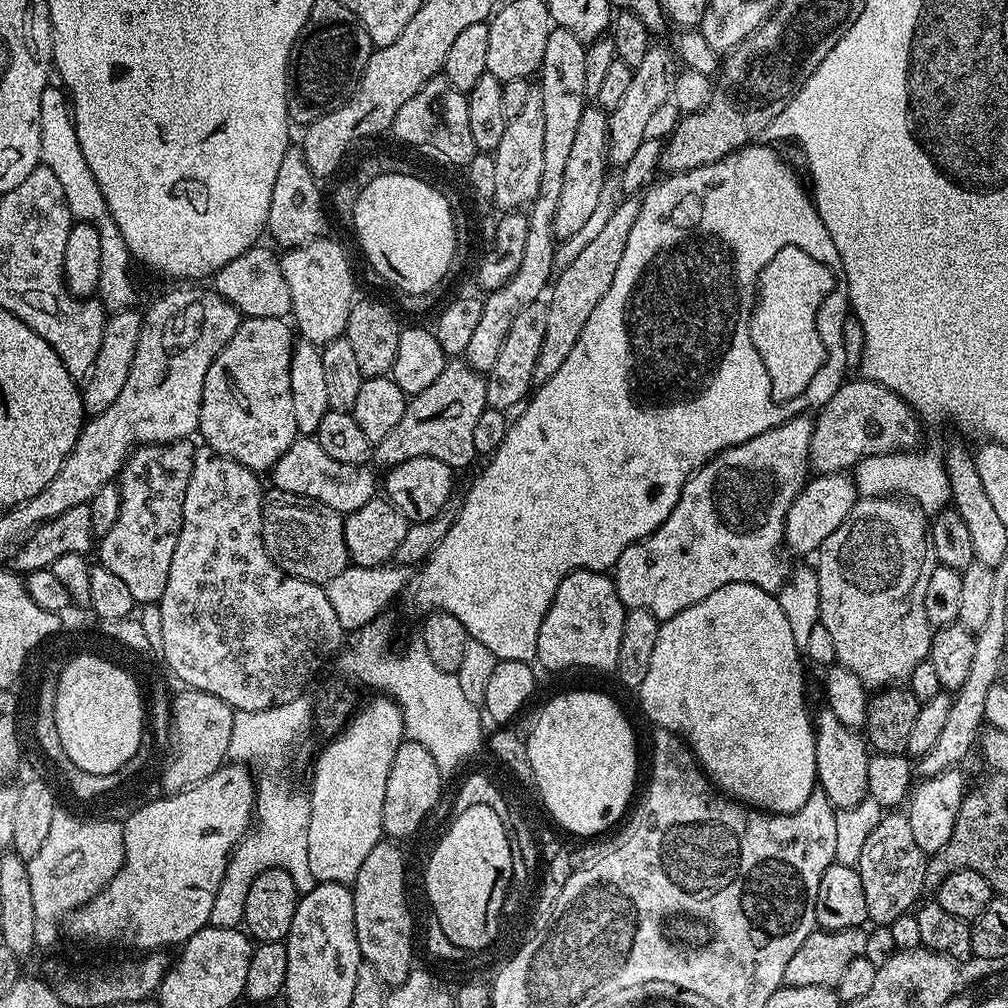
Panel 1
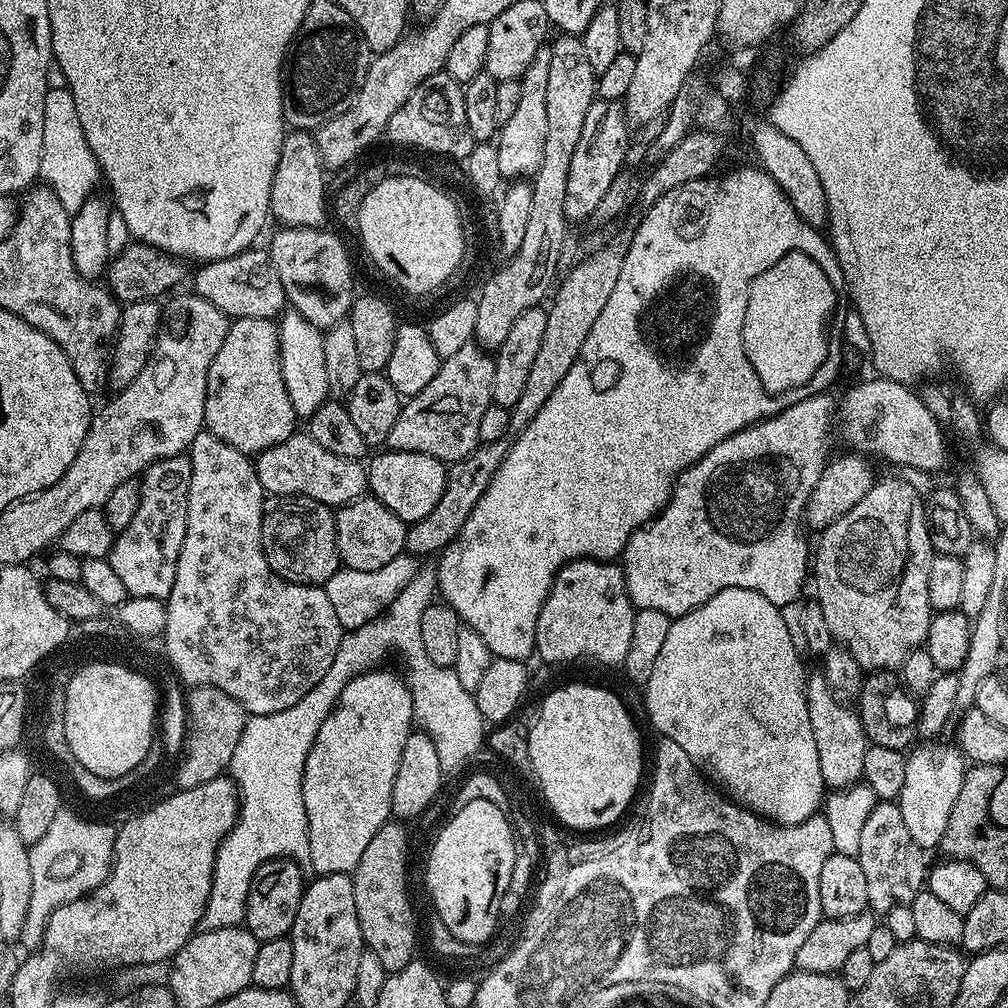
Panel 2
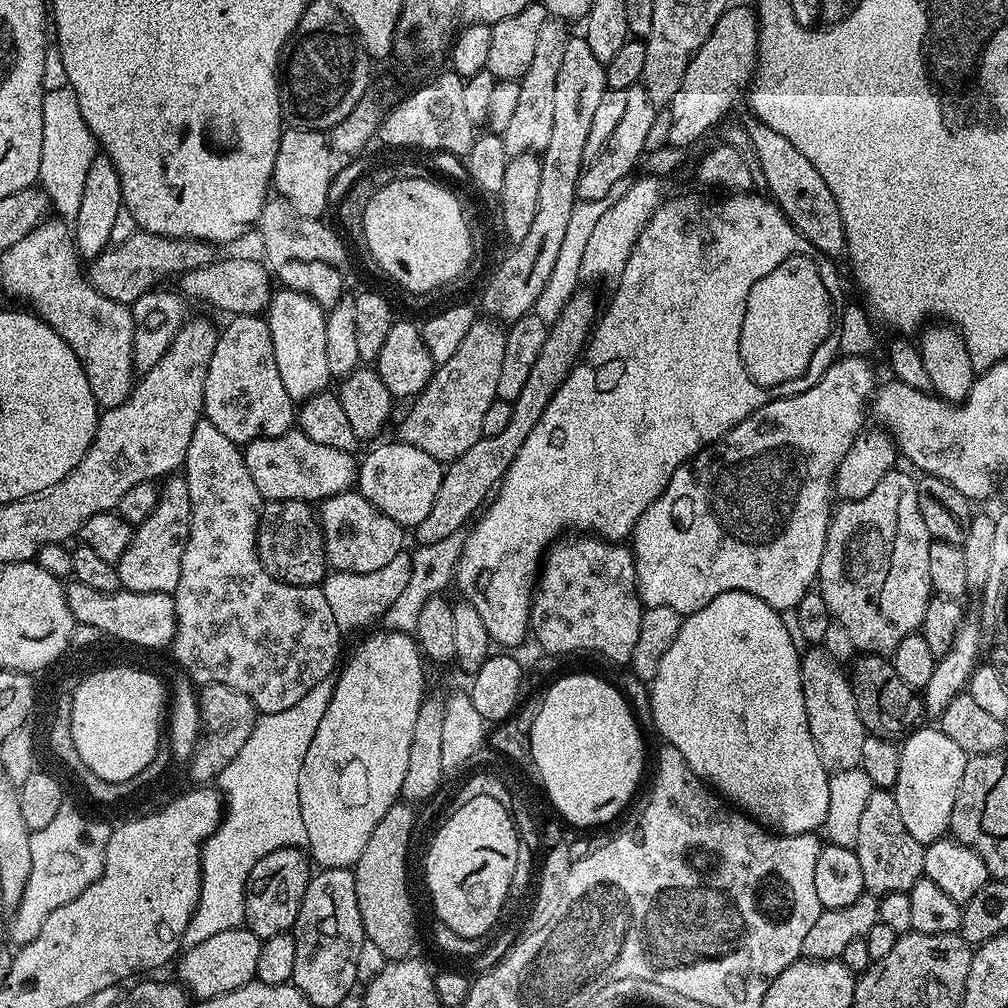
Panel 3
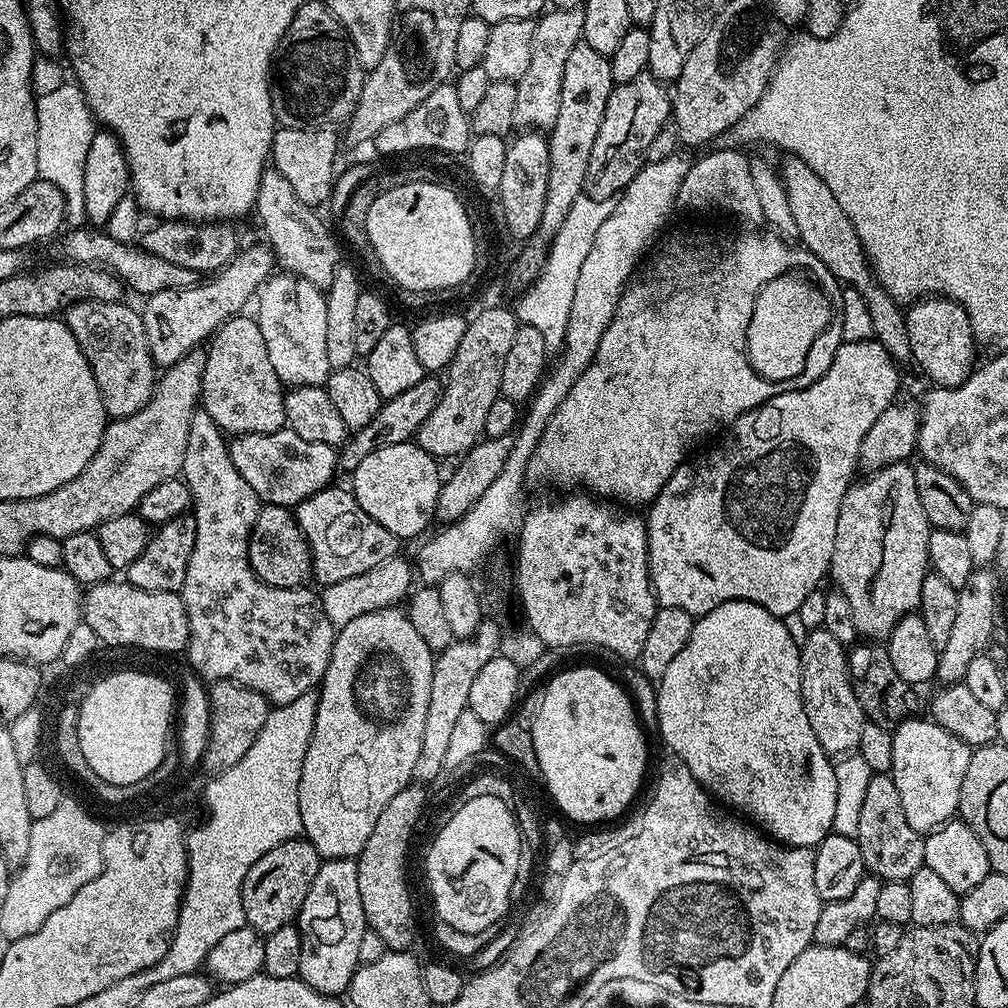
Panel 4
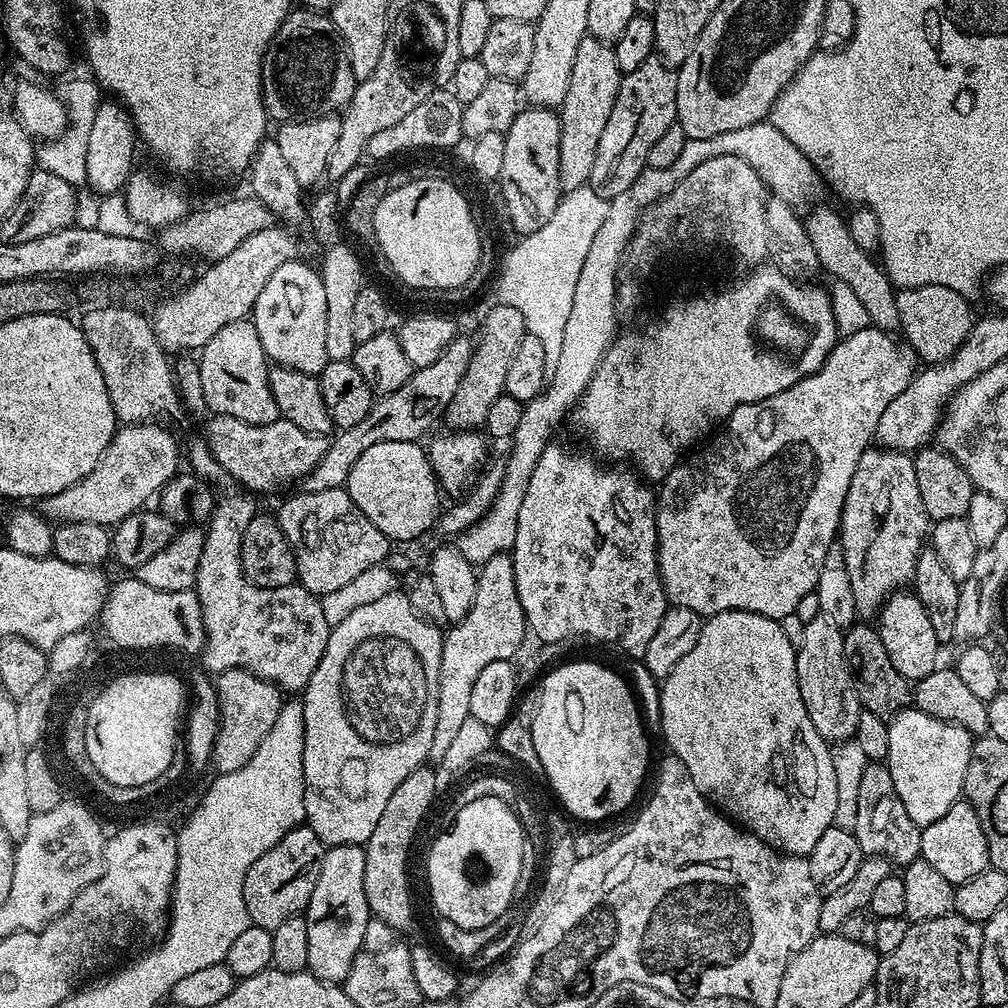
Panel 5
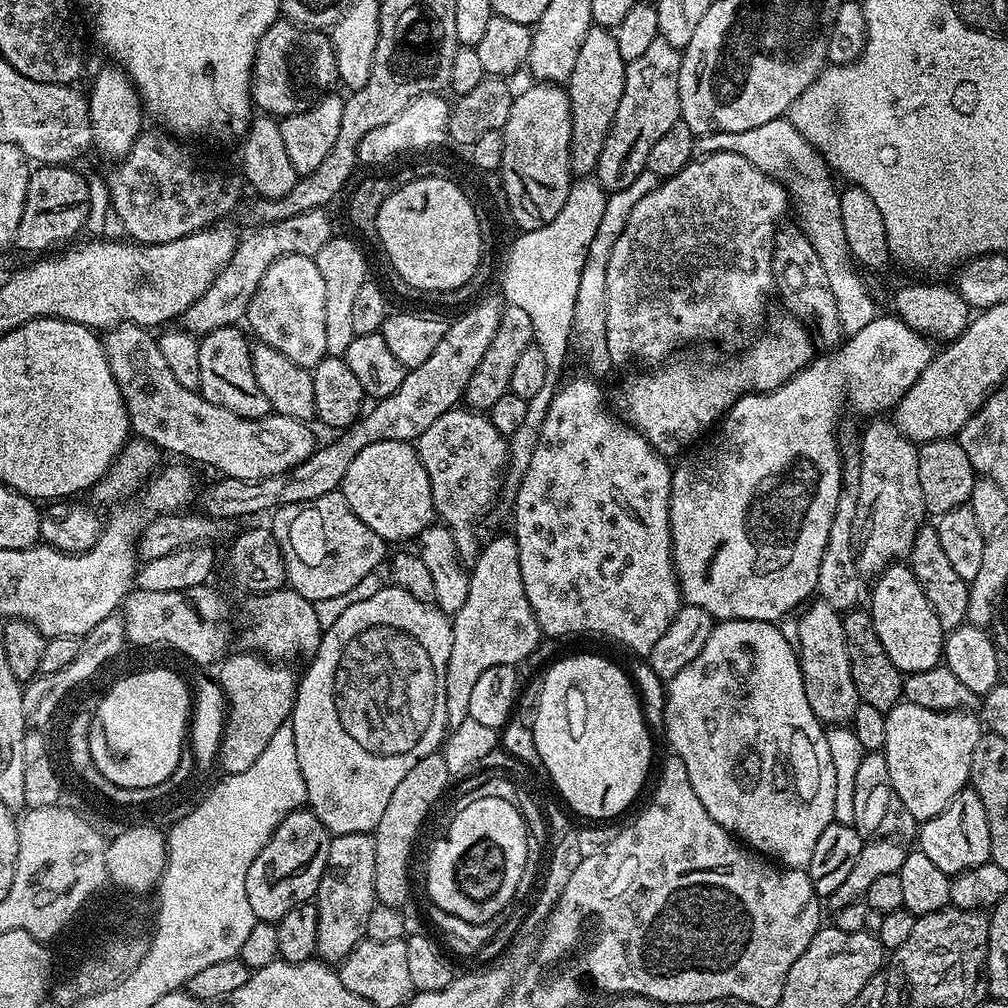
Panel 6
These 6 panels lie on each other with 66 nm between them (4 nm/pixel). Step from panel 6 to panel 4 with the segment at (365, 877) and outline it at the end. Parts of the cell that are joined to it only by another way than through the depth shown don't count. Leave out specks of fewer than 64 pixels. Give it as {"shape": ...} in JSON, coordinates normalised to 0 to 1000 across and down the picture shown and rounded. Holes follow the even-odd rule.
{"shape":[[[352,852],[321,853],[312,875],[308,875],[308,887],[300,895],[296,910],[300,927],[300,954],[296,954],[297,972],[324,988],[336,989],[344,985],[347,974],[357,959],[355,942],[359,927],[363,924],[359,890],[355,888],[355,859]]]}

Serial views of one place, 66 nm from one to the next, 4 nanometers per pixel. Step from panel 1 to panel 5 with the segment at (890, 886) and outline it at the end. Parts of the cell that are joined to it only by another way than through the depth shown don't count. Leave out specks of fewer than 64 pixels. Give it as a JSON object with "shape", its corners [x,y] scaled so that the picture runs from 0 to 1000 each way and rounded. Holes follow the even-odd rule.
{"shape":[[[862,756],[855,768],[855,777],[851,784],[851,812],[844,824],[849,827],[849,834],[858,849],[874,849],[886,859],[896,859],[913,852],[914,818],[899,808],[899,800],[895,800],[895,792],[891,792],[891,784],[887,784],[887,772],[883,772],[880,757]]]}

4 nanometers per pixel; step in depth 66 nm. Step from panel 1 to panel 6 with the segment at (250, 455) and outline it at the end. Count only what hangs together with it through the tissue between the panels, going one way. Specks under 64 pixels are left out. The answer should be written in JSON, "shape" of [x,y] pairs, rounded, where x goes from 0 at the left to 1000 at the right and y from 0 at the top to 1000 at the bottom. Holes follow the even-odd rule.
{"shape":[[[237,324],[217,325],[206,329],[197,338],[197,370],[199,372],[197,390],[212,403],[220,403],[237,413],[255,417],[270,409],[268,399],[264,399],[264,391],[256,387],[256,379],[252,375],[250,362],[250,346],[248,337],[238,330]]]}

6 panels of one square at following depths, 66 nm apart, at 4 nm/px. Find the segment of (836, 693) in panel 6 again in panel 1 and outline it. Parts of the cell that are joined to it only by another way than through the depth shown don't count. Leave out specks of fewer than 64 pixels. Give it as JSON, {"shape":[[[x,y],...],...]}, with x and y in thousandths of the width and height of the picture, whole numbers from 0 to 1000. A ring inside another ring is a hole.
{"shape":[[[814,704],[809,707],[810,723],[810,773],[813,785],[819,788],[826,802],[846,802],[851,796],[861,793],[859,780],[859,760],[863,749],[862,739],[852,725],[843,720],[835,720],[826,706]]]}

